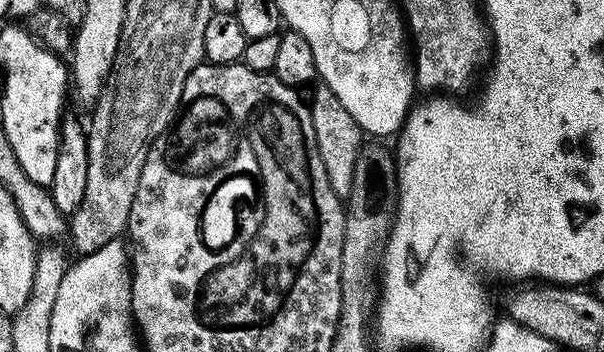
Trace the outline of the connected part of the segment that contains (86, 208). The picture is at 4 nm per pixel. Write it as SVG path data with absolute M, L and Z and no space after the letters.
M92 168L92 172L88 172L87 174L87 184L85 185L84 198L80 202L80 206L76 208L73 214L69 215L68 218L68 239L70 238L70 242L72 245L78 249L77 253L79 255L83 254L91 254L92 252L100 252L100 248L104 248L104 244L108 244L109 242L119 241L126 234L126 225L130 222L130 213L132 212L132 200L136 196L136 188L140 184L140 172L142 170L124 170L122 174L118 174L118 176L102 176L100 172L98 174L94 174L94 168Z

